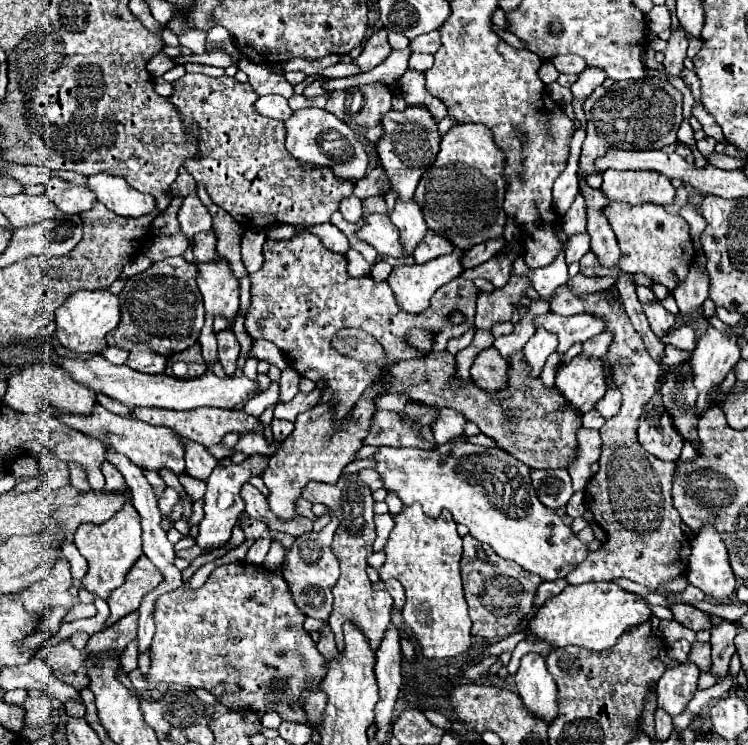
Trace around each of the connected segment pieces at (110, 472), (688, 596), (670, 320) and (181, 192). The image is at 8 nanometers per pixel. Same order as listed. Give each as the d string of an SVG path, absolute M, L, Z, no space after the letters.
M104 462L104 464L102 464L102 474L106 476L106 486L104 486L104 490L124 490L124 494L130 492L128 486L126 486L126 482L124 482L124 478L122 478L122 474L120 474L112 464Z
M688 584L688 588L686 588L684 592L680 592L676 598L668 598L668 600L670 600L670 602L676 602L676 600L682 600L682 602L694 602L694 600L704 600L704 598L706 598L706 594L704 594L700 588Z
M654 300L654 302L646 302L642 306L644 306L646 318L650 322L650 328L658 338L662 338L664 334L668 334L668 330L674 328L674 316L662 306L662 302Z
M181 167L177 179L172 184L170 194L172 194L172 196L188 196L188 194L190 194L190 192L194 192L194 190L196 190L195 181L193 178L190 178L189 174L184 174L184 168Z

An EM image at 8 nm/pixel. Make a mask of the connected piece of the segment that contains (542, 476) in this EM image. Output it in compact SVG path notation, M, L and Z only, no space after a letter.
M530 470L530 480L532 486L538 494L538 500L556 510L560 506L566 506L566 502L570 500L570 496L574 494L572 490L572 482L566 470Z

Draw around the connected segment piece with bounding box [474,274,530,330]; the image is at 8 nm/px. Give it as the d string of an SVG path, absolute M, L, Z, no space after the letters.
M512 274L508 284L494 292L480 292L476 300L476 316L474 326L490 330L498 322L506 322L512 318L518 300L522 298L522 292L530 286L526 278Z

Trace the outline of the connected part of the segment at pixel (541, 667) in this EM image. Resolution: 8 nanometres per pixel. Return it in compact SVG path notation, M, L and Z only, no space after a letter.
M526 654L514 678L516 678L518 694L524 700L526 708L532 714L544 718L546 722L552 722L558 714L558 706L556 706L558 688L546 670L544 656Z

